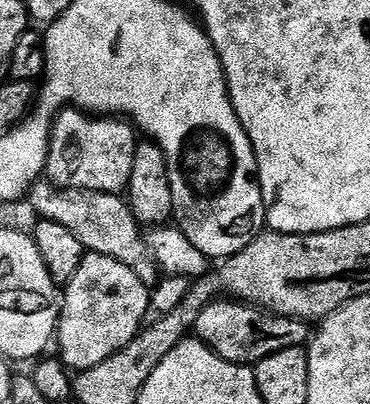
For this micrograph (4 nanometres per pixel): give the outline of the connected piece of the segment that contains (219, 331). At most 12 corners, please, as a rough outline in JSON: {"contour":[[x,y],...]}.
{"contour":[[243,301],[202,311],[194,336],[254,367],[307,346],[310,325]]}

